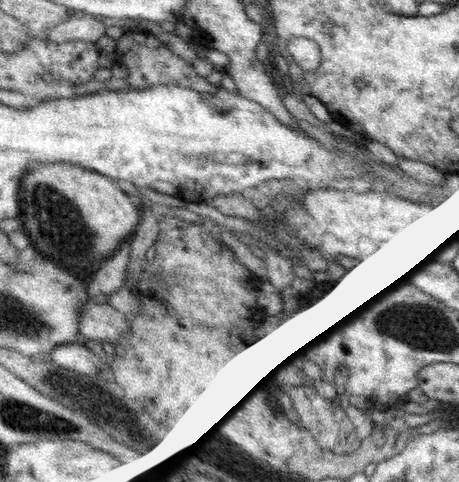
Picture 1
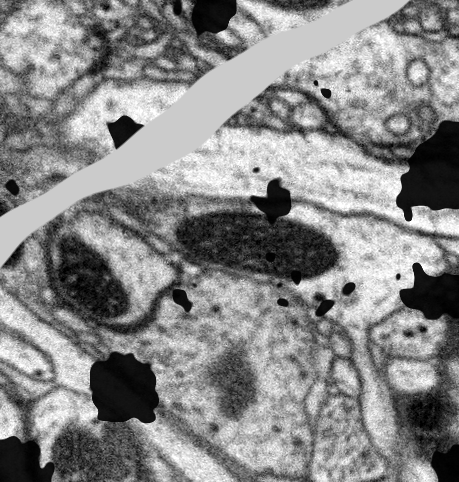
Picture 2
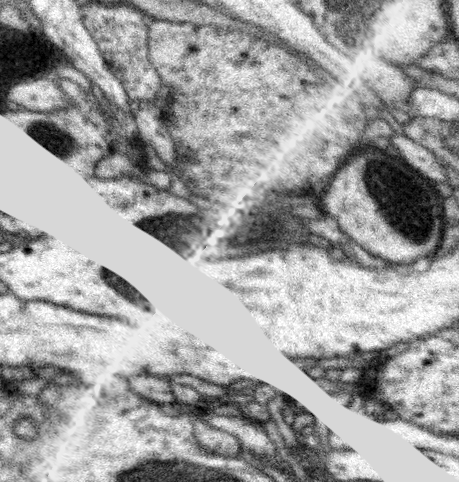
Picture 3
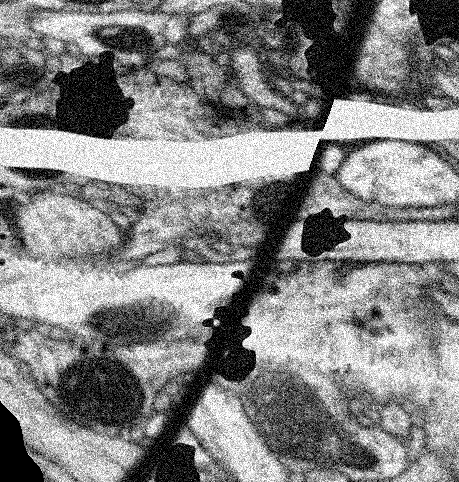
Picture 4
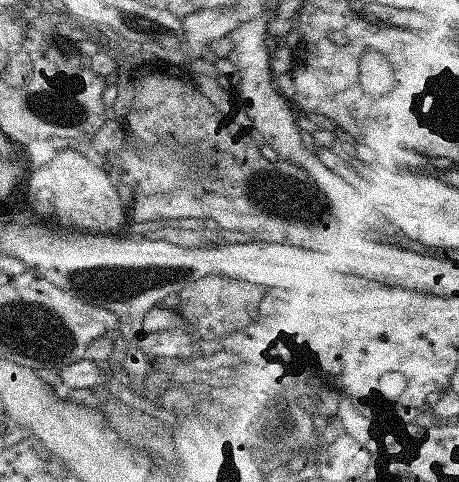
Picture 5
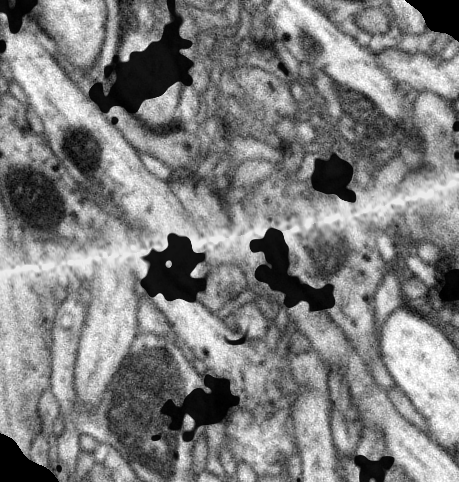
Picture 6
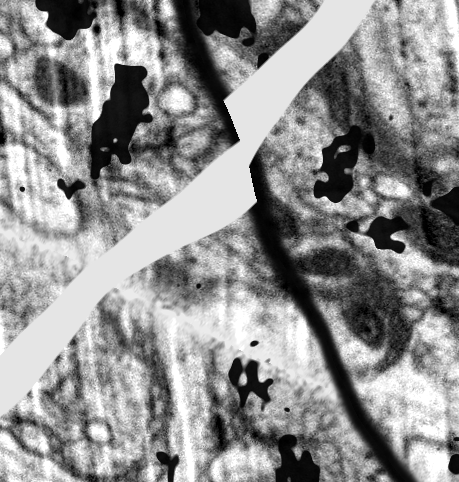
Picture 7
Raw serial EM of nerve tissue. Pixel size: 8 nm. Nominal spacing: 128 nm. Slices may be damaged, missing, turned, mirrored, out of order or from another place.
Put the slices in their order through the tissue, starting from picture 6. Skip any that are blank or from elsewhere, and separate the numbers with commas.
6, 4, 5, 7, 1, 3, 2

